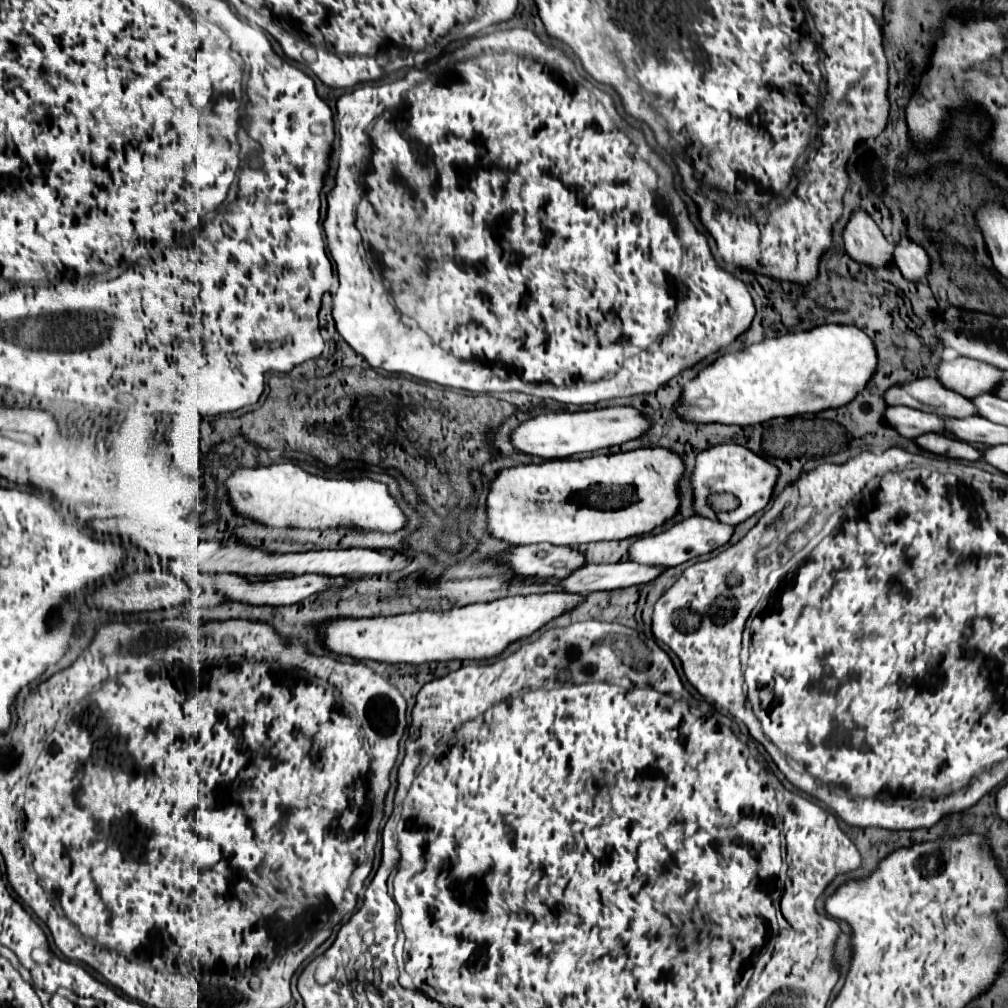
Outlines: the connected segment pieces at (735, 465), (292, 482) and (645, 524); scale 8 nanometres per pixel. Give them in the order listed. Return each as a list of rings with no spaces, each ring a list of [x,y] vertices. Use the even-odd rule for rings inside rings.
[[[722,444],[722,446],[714,446],[706,452],[700,452],[694,474],[692,474],[696,514],[736,526],[736,524],[744,522],[746,518],[750,518],[752,514],[766,508],[766,504],[772,498],[778,476],[780,476],[780,470],[776,468],[776,464],[754,454],[752,450],[748,450],[746,446],[740,446],[740,444]],[[716,492],[734,494],[740,500],[740,506],[730,512],[716,512],[714,508],[710,508],[710,494],[716,494]]]
[[[282,462],[282,464],[272,464],[272,466],[260,466],[260,468],[238,468],[230,480],[228,480],[228,494],[232,508],[246,516],[254,518],[262,524],[268,526],[296,526],[296,528],[364,528],[364,530],[380,530],[380,532],[398,532],[404,524],[406,518],[402,510],[398,508],[398,502],[388,494],[388,488],[380,482],[374,480],[336,480],[336,478],[322,478],[322,476],[312,476],[304,472],[302,468]]]
[[[638,448],[584,460],[506,468],[488,494],[488,530],[512,544],[548,542],[556,546],[642,536],[678,512],[678,482],[684,470],[684,460],[668,448]]]

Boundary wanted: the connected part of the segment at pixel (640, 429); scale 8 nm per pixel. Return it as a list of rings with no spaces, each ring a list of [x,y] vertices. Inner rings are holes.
[[[614,406],[614,408],[596,408],[588,412],[550,412],[540,414],[538,418],[526,420],[512,434],[512,444],[532,456],[540,458],[566,458],[570,454],[594,452],[600,448],[620,446],[628,440],[636,440],[648,432],[652,422],[640,410],[632,406]]]

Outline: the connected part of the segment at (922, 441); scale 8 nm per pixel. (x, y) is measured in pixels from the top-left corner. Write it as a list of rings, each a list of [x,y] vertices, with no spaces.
[[[924,434],[924,436],[916,438],[916,442],[918,442],[924,450],[930,450],[930,452],[940,454],[940,456],[946,456],[946,458],[970,460],[970,462],[982,460],[982,450],[980,450],[980,448],[974,448],[972,444],[962,442],[962,440],[948,438],[948,436],[944,436],[944,434]]]

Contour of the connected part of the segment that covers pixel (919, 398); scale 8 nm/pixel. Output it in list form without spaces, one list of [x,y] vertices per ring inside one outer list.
[[[922,378],[902,386],[894,386],[884,394],[888,406],[912,406],[922,412],[938,414],[942,418],[970,418],[978,414],[972,400],[944,388],[938,380]]]

